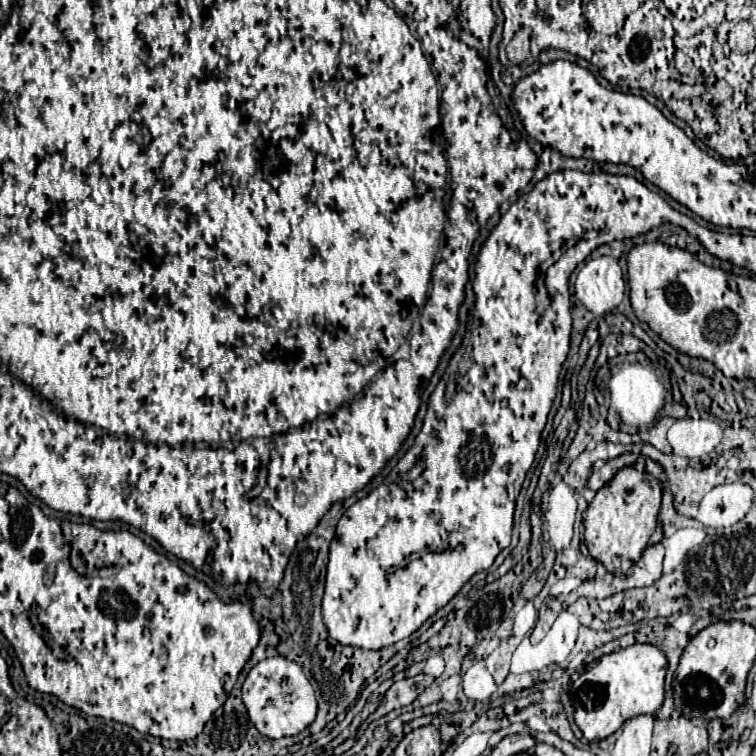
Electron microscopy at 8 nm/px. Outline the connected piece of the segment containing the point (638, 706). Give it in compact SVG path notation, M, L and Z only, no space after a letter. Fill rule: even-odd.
M631 645L627 649L619 649L615 653L603 655L601 659L597 659L593 665L587 665L583 671L575 673L571 677L571 703L575 707L575 723L581 729L583 737L587 741L601 741L607 739L609 735L613 735L617 729L621 729L623 721L633 719L637 715L655 715L665 699L665 673L667 673L667 657L663 655L661 649L657 649L655 645Z

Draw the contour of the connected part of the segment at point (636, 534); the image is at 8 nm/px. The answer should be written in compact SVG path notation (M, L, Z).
M625 467L621 469L605 487L601 487L597 491L597 495L593 497L593 501L587 507L585 513L585 539L583 543L589 549L589 555L595 561L601 561L609 573L613 575L623 575L629 571L629 567L633 563L639 561L639 557L643 555L643 551L647 549L649 537L653 535L655 527L657 527L657 515L661 509L661 485L655 477L651 477L647 471L637 471L635 467Z

